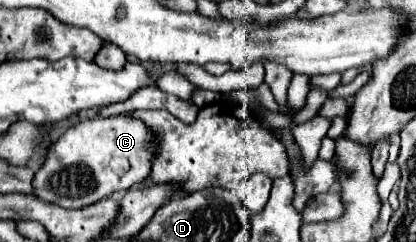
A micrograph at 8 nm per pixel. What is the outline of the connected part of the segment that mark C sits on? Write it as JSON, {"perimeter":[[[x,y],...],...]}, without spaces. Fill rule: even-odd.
{"perimeter":[[[126,115],[120,117],[96,117],[82,121],[62,133],[48,149],[44,163],[34,173],[34,195],[48,203],[58,203],[66,209],[80,209],[92,205],[112,193],[126,191],[136,183],[142,183],[150,173],[150,159],[154,145],[146,125],[140,119]]]}

